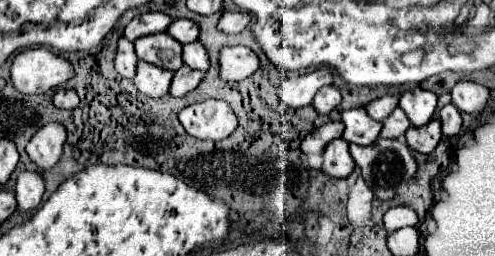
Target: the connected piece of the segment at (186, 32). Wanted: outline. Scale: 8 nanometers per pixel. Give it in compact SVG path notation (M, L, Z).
M176 19L176 21L168 27L168 33L170 33L176 41L180 41L180 43L184 45L184 43L194 43L194 41L198 41L200 27L198 27L194 21L190 21L190 19Z

